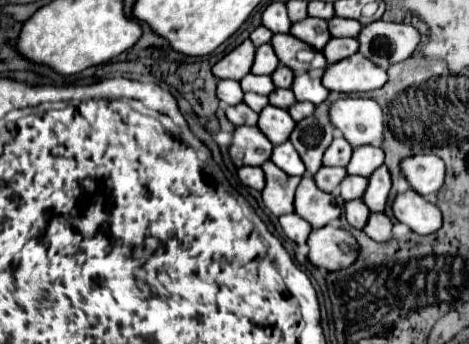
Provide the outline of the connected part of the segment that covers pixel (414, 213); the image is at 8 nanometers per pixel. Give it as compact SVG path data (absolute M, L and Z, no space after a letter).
M415 190L397 194L391 208L393 208L393 216L397 218L397 222L409 226L417 234L433 234L441 228L439 208L423 200Z

